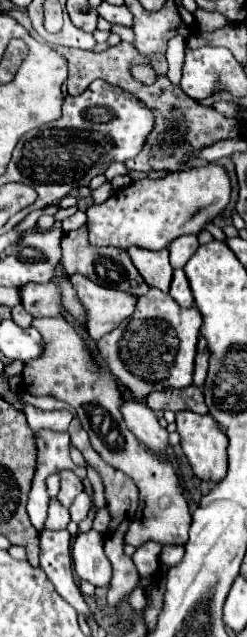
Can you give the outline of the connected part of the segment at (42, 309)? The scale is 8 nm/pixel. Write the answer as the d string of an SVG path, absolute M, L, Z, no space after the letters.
M24 284L20 288L20 300L24 310L32 318L44 316L64 316L66 310L62 306L62 290L58 284Z

